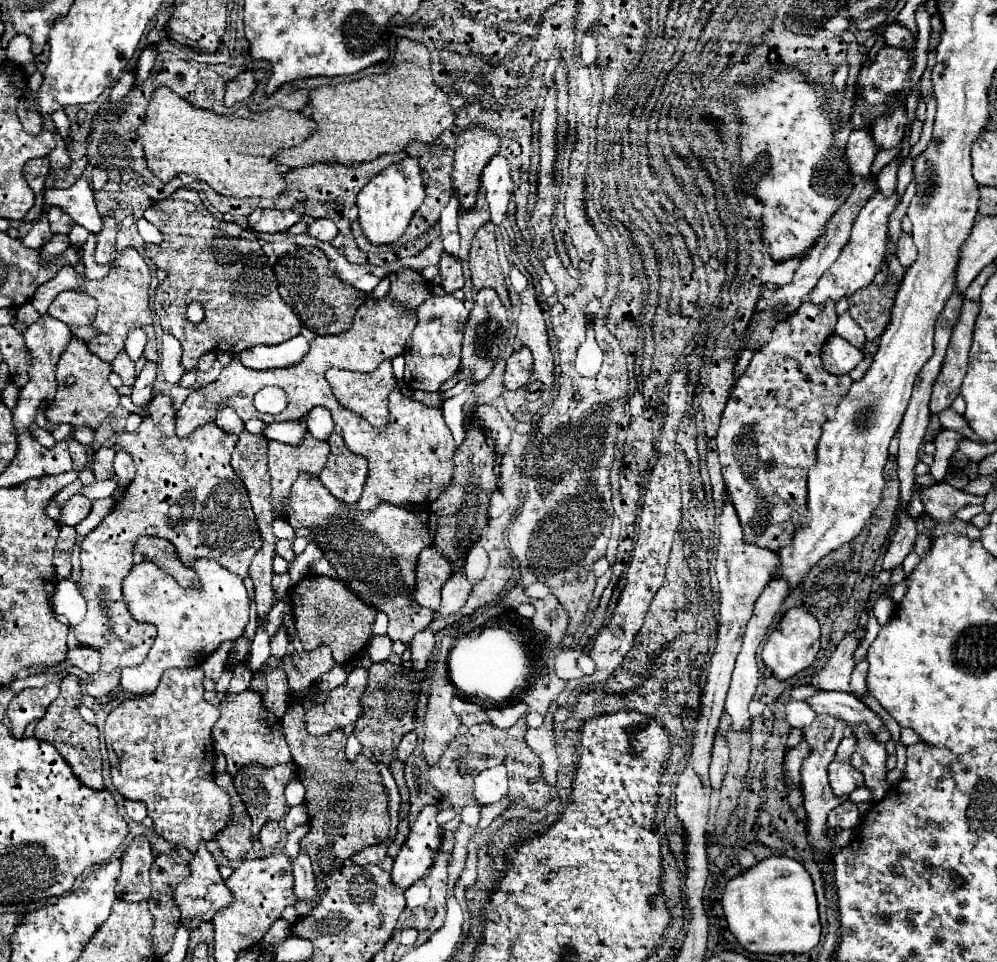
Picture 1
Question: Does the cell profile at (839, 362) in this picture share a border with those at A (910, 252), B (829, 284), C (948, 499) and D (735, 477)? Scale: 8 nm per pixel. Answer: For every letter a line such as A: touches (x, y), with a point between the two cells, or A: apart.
A: apart
B: apart
C: apart
D: touches (822, 361)

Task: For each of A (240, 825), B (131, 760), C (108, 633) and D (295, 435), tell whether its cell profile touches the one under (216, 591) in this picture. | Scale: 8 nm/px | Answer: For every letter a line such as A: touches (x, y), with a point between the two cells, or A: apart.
A: apart
B: touches (162, 675)
C: touches (138, 622)
D: apart

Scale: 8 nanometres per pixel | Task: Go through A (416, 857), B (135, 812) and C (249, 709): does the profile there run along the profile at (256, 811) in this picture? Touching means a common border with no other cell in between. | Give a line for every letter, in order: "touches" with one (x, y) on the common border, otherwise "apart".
A: apart
B: apart
C: touches (262, 766)

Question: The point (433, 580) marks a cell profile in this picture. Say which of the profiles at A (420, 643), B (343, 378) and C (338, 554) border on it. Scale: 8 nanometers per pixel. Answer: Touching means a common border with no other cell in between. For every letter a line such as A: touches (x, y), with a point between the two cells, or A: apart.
A: apart
B: apart
C: touches (414, 583)

